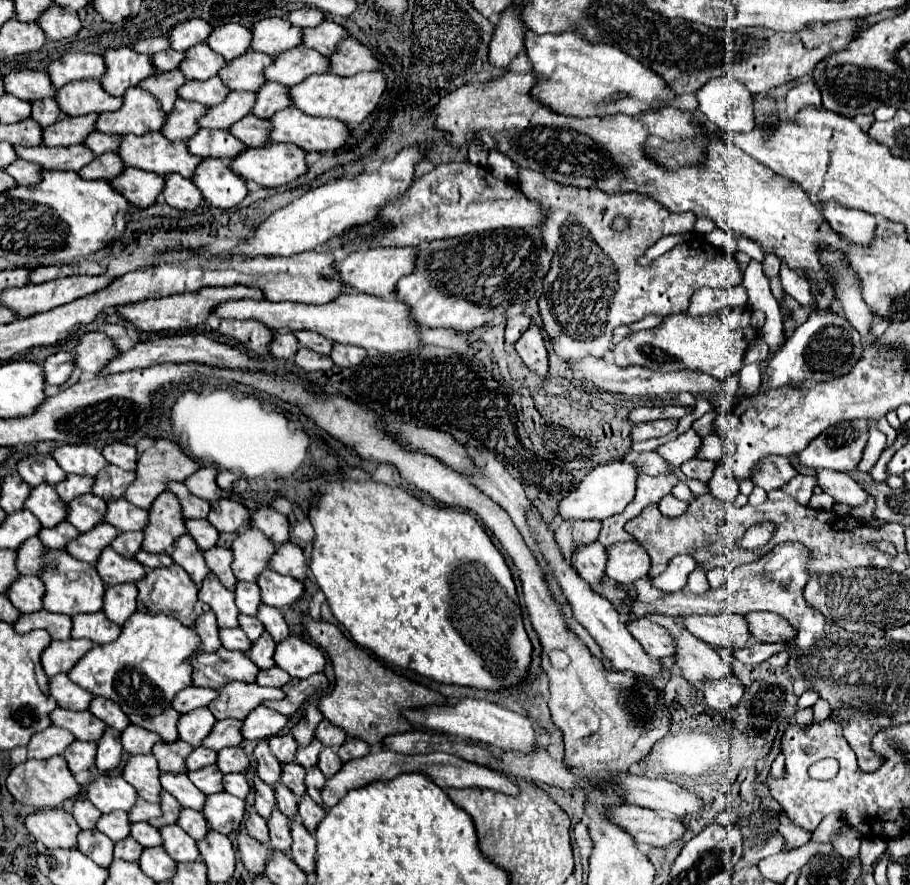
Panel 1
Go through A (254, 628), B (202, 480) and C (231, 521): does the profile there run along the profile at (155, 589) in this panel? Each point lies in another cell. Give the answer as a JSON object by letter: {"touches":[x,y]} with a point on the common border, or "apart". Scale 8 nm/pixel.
{"A":"apart","B":"apart","C":"apart"}

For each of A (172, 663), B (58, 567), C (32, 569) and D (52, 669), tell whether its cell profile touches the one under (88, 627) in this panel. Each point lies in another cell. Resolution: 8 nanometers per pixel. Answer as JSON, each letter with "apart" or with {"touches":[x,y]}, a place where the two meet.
{"A":{"touches":[111,641]},"B":{"touches":[87,613]},"C":"apart","D":{"touches":[84,638]}}

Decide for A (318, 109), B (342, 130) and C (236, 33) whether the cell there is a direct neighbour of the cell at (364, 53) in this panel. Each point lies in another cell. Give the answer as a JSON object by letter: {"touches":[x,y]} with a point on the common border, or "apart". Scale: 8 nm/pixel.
{"A":{"touches":[352,75]},"B":"apart","C":"apart"}

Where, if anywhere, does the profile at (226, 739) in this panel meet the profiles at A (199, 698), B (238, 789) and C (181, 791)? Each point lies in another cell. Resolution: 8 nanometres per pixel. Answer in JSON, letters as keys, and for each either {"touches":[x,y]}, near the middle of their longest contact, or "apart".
{"A":"apart","B":"apart","C":"apart"}

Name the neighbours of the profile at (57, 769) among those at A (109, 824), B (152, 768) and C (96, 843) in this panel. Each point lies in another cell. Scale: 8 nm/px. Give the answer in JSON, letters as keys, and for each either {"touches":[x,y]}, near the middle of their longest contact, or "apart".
{"A":"apart","B":"apart","C":"apart"}

